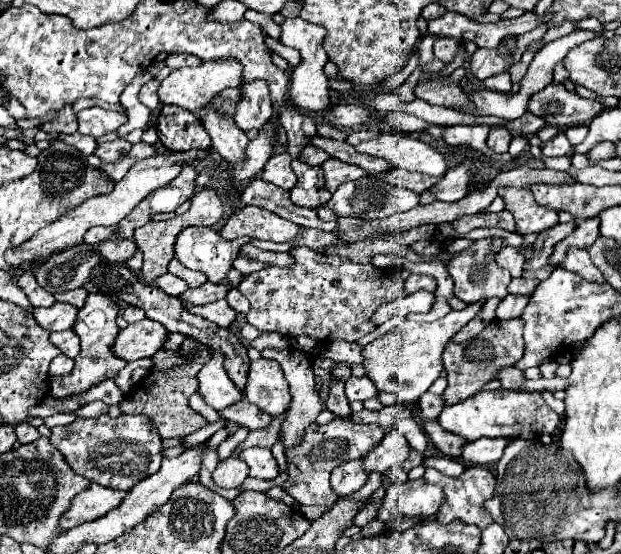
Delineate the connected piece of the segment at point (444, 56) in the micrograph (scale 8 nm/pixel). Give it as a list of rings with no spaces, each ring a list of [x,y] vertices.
[[[437,37],[437,39],[435,39],[435,45],[433,45],[433,53],[435,53],[435,57],[441,59],[443,63],[449,63],[449,61],[453,61],[453,57],[455,57],[457,45],[459,45],[457,39]]]

